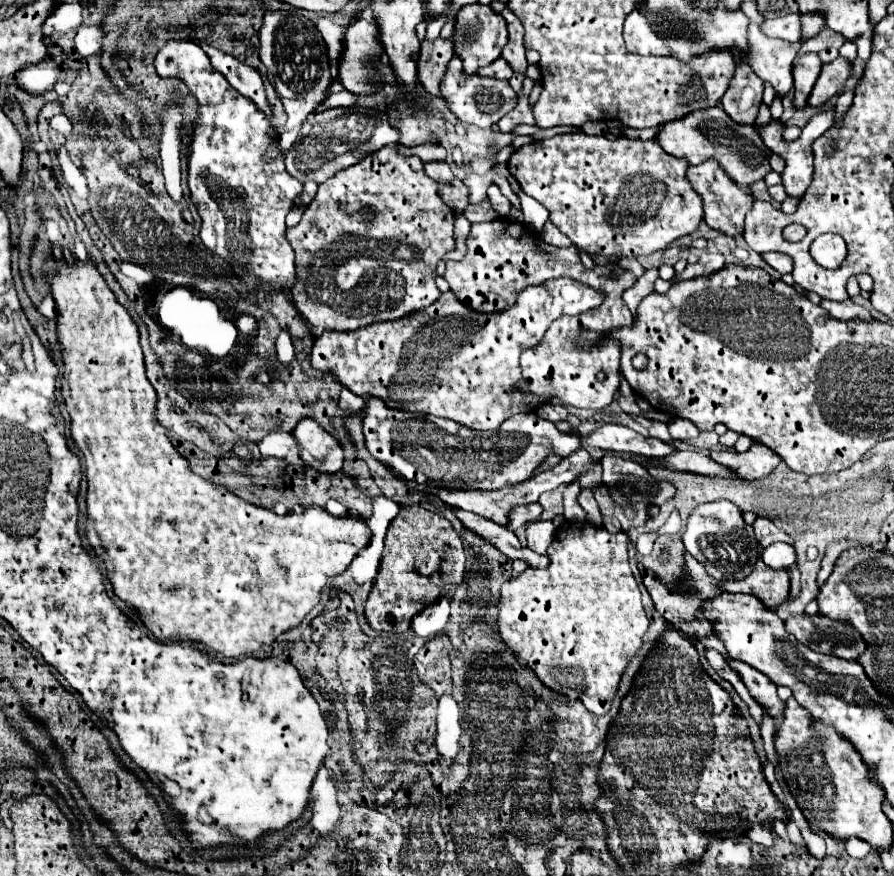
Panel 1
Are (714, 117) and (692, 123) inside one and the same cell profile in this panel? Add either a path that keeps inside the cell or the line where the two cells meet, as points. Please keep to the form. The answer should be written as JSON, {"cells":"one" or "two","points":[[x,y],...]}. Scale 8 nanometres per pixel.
{"cells":"one","points":[[705,117]]}

